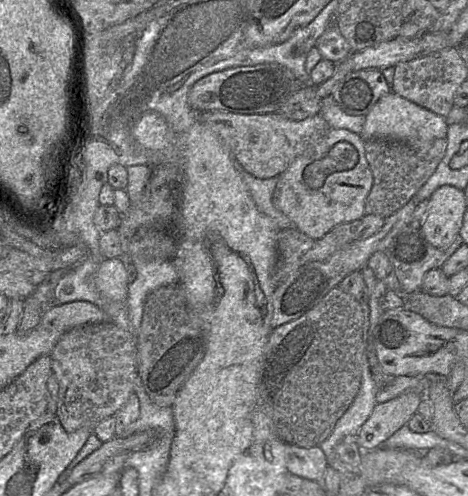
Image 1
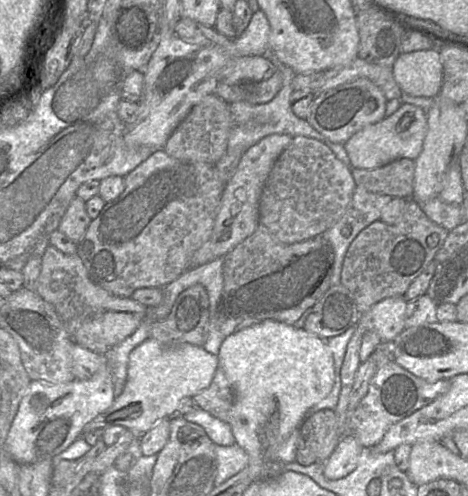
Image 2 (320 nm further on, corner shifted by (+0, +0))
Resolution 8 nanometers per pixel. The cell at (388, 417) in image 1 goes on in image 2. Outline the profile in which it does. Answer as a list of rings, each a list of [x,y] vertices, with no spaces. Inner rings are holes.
[[[346,434],[324,463],[324,475],[327,479],[344,478],[358,465],[363,446],[353,434]]]

